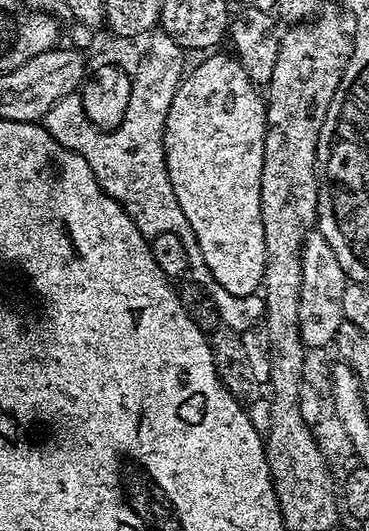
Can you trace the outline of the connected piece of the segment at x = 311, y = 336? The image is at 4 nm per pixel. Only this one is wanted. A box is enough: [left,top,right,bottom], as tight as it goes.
[299,231,347,348]

